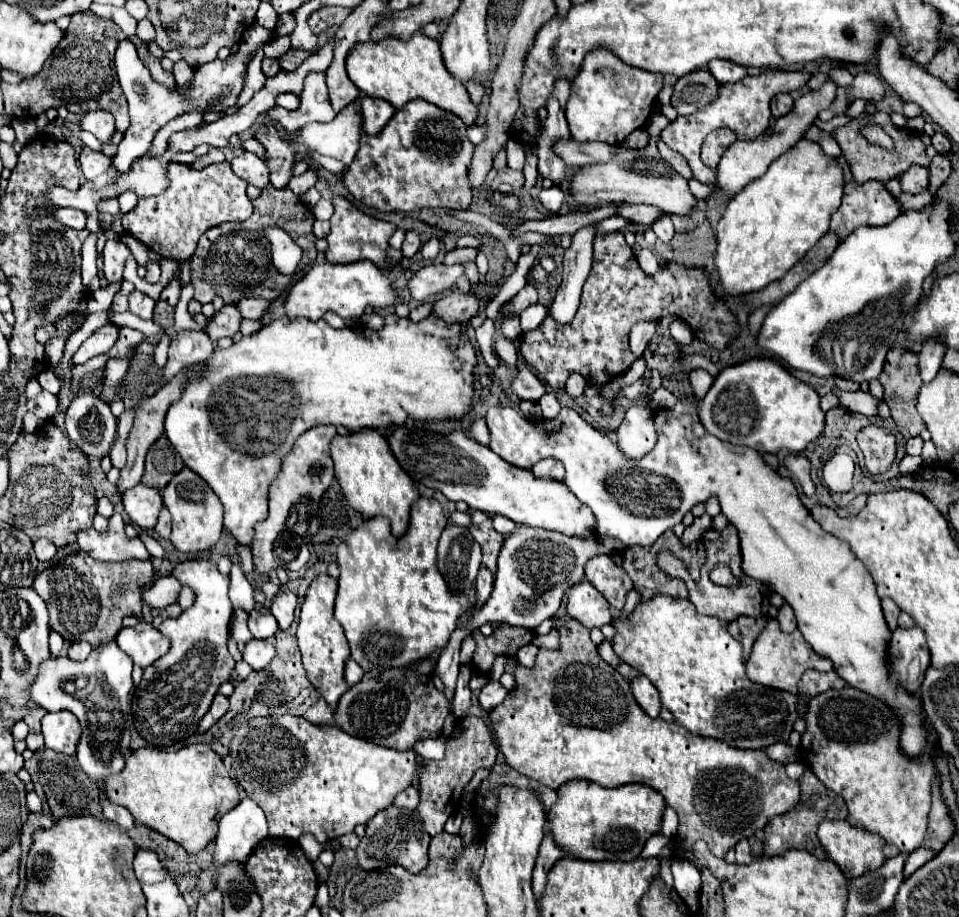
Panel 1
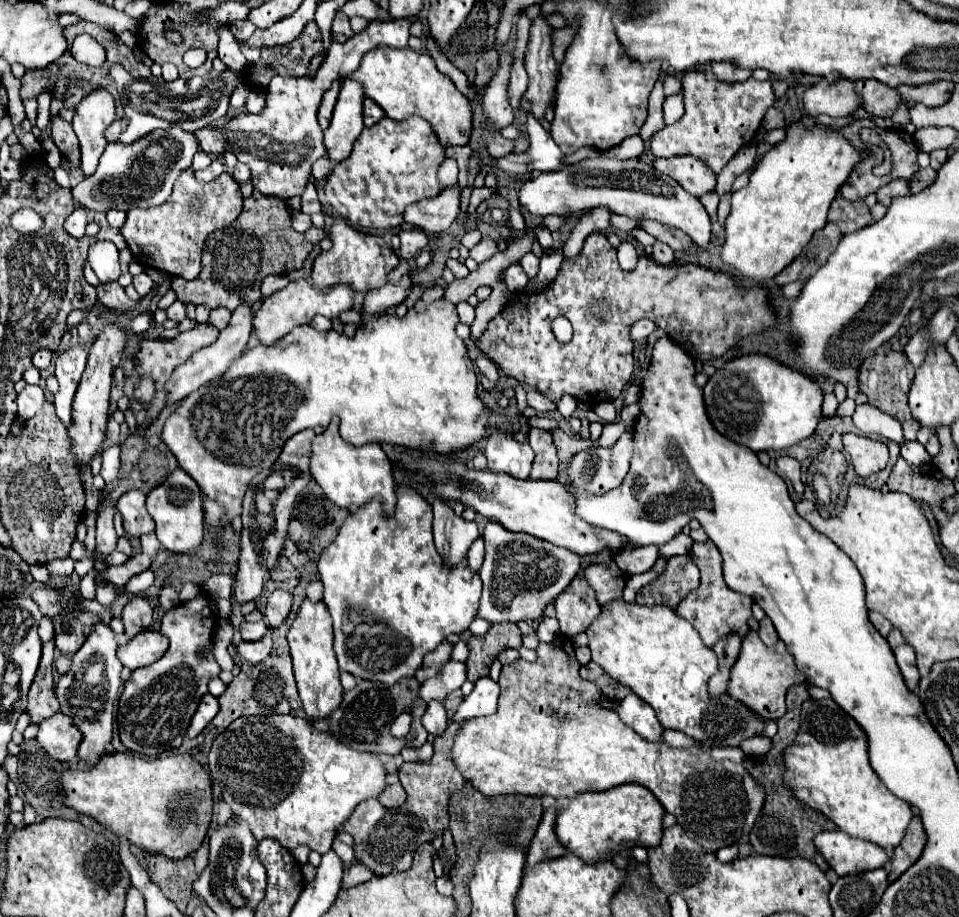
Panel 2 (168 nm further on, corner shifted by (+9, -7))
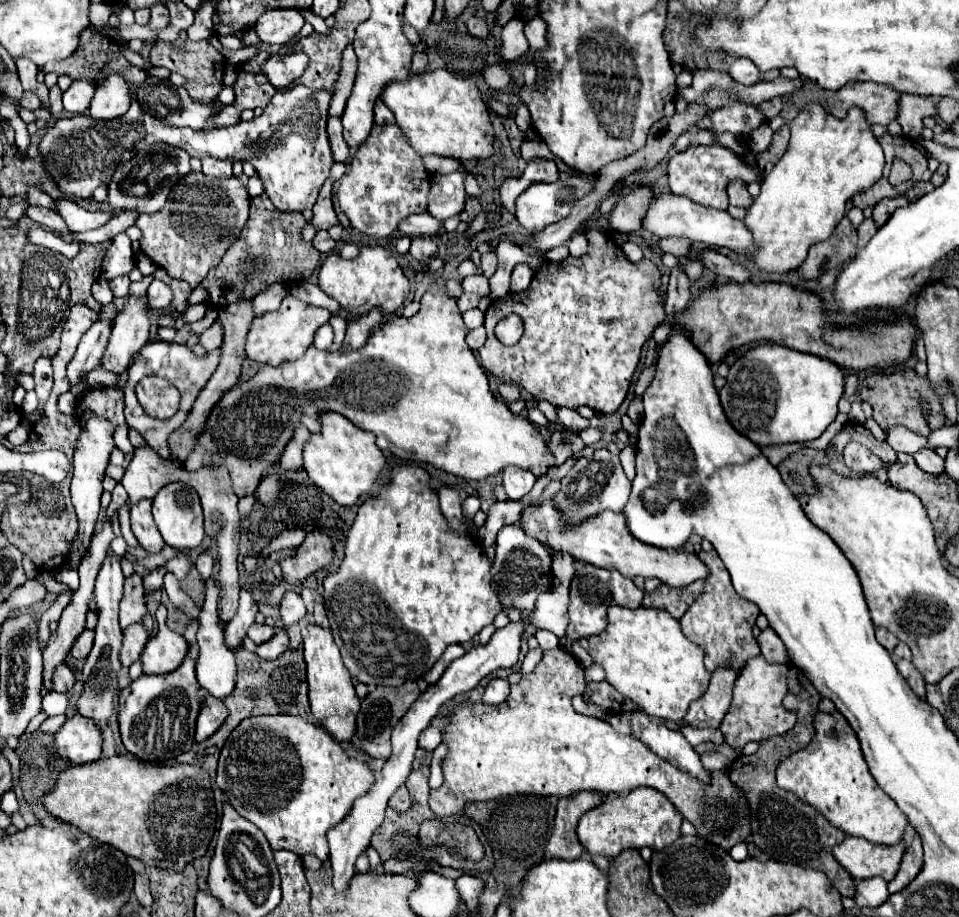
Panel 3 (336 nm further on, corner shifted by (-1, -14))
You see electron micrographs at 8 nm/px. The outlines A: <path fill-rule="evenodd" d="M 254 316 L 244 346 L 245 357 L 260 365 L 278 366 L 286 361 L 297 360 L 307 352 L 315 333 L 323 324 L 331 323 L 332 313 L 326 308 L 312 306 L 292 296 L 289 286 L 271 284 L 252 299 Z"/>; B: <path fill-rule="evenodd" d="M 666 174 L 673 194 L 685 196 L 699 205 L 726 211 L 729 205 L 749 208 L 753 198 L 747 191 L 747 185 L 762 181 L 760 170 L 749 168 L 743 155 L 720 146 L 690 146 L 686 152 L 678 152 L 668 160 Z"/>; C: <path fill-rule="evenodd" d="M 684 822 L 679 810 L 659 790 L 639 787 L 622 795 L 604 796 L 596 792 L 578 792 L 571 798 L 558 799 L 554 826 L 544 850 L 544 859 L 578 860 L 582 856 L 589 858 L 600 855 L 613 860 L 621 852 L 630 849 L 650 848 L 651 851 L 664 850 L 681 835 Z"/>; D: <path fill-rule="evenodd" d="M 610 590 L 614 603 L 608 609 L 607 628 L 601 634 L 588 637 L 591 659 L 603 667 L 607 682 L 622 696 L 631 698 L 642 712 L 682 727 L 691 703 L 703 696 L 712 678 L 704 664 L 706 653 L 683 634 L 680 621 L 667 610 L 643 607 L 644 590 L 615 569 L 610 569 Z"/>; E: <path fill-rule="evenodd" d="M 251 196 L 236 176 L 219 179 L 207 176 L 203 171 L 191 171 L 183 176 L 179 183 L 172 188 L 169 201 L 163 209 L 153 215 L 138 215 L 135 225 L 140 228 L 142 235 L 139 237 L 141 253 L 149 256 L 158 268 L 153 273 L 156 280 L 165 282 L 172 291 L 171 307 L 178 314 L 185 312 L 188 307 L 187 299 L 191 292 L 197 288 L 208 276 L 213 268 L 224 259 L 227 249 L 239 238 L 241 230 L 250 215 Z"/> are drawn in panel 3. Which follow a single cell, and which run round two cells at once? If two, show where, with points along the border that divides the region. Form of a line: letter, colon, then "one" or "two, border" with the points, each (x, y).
A: two, border (290, 293), (280, 302), (276, 309), (268, 310), (256, 317)
B: two, border (747, 184), (742, 179), (735, 178), (726, 186), (727, 199), (730, 204)
C: two, border (605, 796), (600, 803), (588, 809), (576, 823), (575, 834), (585, 855)
D: two, border (613, 603), (631, 608), (641, 605)
E: two, border (158, 268), (161, 267), (171, 277), (186, 281), (193, 289)

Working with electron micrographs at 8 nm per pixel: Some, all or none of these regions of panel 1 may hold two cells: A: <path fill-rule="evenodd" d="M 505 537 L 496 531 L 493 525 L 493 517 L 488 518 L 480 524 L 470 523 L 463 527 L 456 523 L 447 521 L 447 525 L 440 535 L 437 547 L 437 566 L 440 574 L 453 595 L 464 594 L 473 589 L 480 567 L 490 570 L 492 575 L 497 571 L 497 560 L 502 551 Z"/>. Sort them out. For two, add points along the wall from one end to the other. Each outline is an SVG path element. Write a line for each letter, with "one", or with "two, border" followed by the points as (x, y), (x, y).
A: two, border (467, 527), (467, 531), (480, 546), (481, 566)

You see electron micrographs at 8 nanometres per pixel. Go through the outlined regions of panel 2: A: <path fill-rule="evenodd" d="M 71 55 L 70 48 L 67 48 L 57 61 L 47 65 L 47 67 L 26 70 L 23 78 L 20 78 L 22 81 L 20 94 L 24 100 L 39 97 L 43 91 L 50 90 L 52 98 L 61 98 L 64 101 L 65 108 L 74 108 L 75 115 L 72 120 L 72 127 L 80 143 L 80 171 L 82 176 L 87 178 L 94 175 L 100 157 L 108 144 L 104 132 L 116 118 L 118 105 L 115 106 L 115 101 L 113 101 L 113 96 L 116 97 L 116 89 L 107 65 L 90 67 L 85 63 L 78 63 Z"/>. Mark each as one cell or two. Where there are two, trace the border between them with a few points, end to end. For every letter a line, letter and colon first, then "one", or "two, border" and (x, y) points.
A: two, border (114, 93), (107, 88), (99, 86), (89, 91), (74, 107)

